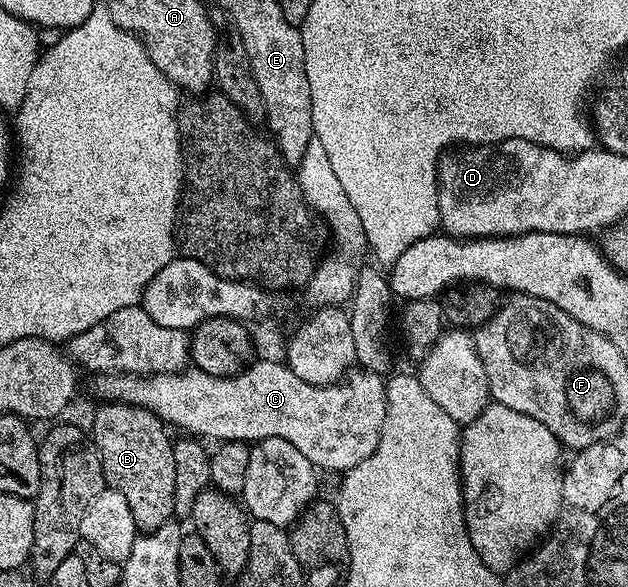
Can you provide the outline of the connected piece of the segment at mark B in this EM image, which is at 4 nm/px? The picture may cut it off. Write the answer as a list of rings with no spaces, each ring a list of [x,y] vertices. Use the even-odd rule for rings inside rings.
[[[103,402],[91,420],[93,437],[101,458],[101,473],[106,487],[125,494],[125,502],[133,514],[133,522],[140,533],[152,532],[172,523],[174,510],[174,448],[167,437],[168,425],[163,419],[141,406]]]

